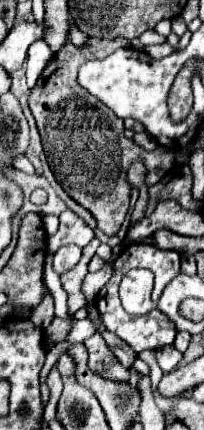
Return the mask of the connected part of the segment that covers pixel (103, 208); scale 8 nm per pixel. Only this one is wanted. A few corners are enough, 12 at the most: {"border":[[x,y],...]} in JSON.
{"border":[[123,38],[67,42],[29,96],[49,166],[107,236],[129,210],[125,174],[147,152],[77,84]]}

